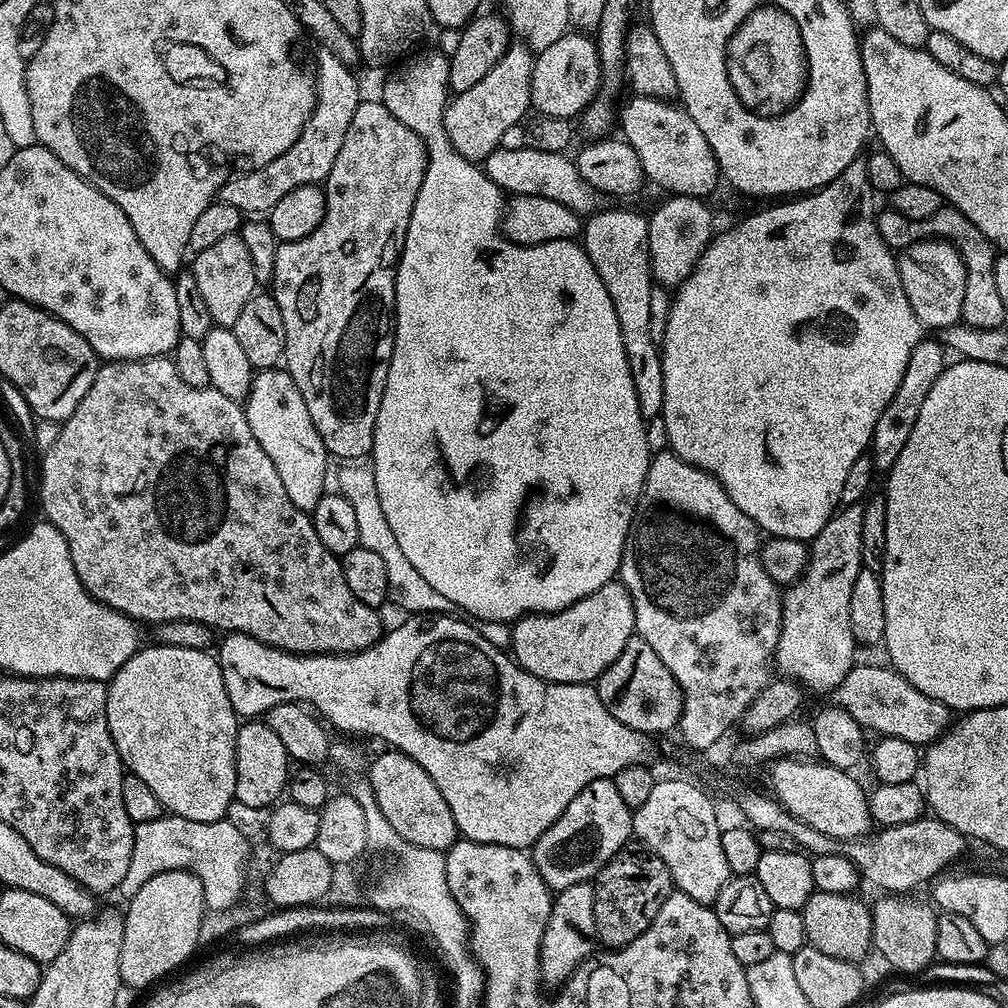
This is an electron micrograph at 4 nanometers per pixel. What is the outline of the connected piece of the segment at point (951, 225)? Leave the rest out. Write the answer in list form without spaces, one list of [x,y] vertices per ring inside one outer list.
[[[945,206],[928,220],[908,220],[902,214],[891,210],[881,211],[876,218],[880,237],[893,249],[903,250],[925,238],[950,238],[950,243],[960,252],[965,266],[965,301],[962,302],[962,320],[970,327],[998,328],[1005,323],[1006,310],[998,298],[994,283],[994,262],[997,253],[994,245],[954,207]]]

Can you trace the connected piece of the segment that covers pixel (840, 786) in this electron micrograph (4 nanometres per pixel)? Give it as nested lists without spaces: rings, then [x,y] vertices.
[[[816,758],[773,759],[766,770],[767,791],[794,818],[843,842],[869,835],[874,824],[871,810],[868,809],[869,793],[852,777],[851,771],[835,768]]]

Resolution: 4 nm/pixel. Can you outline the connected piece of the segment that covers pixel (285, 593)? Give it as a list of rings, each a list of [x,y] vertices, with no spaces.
[[[155,356],[149,360],[110,360],[101,363],[100,368],[94,374],[94,382],[90,386],[90,390],[86,390],[86,398],[82,398],[82,402],[78,402],[77,408],[74,409],[74,414],[70,414],[70,418],[66,418],[60,424],[57,441],[43,453],[42,458],[44,458],[44,465],[40,468],[40,504],[44,507],[43,519],[47,523],[53,524],[62,534],[62,538],[66,538],[70,562],[74,562],[74,570],[78,574],[84,589],[98,602],[126,614],[131,620],[143,622],[145,625],[147,625],[146,623],[152,624],[151,626],[165,624],[167,620],[193,620],[194,622],[202,622],[207,628],[213,630],[221,628],[221,633],[224,634],[229,632],[250,634],[250,638],[258,638],[258,642],[297,654],[361,652],[380,639],[382,635],[382,627],[380,628],[381,613],[377,609],[366,606],[366,602],[358,602],[358,598],[354,598],[354,594],[350,594],[350,586],[346,586],[346,574],[342,574],[341,557],[330,554],[330,550],[326,550],[326,546],[322,546],[321,540],[318,539],[318,530],[314,530],[312,525],[311,515],[298,510],[298,506],[294,506],[294,502],[290,502],[290,497],[286,495],[286,486],[282,486],[282,478],[278,478],[278,470],[274,470],[274,462],[270,462],[266,450],[262,450],[262,446],[258,446],[258,438],[254,438],[254,430],[250,430],[250,422],[246,422],[243,407],[237,401],[226,398],[226,394],[222,394],[216,388],[211,386],[199,388],[198,386],[190,386],[187,382],[182,382],[172,358]]]

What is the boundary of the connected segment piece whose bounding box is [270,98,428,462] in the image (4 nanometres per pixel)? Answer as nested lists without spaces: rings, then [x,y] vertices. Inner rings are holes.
[[[361,99],[358,110],[354,110],[354,118],[350,121],[350,130],[346,130],[346,138],[342,142],[342,150],[338,150],[338,158],[334,158],[334,166],[327,180],[323,181],[326,210],[322,222],[312,233],[301,240],[285,240],[277,243],[274,254],[274,278],[270,285],[270,294],[278,302],[278,310],[282,310],[282,326],[286,326],[286,346],[284,347],[283,367],[294,378],[294,386],[306,398],[306,410],[310,410],[310,418],[314,418],[314,426],[326,446],[329,457],[340,462],[360,462],[372,451],[374,442],[374,426],[378,418],[378,406],[382,402],[382,394],[388,377],[390,358],[394,350],[396,337],[396,274],[395,267],[400,262],[400,252],[406,242],[406,230],[410,226],[410,214],[414,210],[414,202],[418,198],[418,190],[422,190],[424,171],[428,165],[428,151],[410,126],[402,126],[390,110],[379,99]]]

